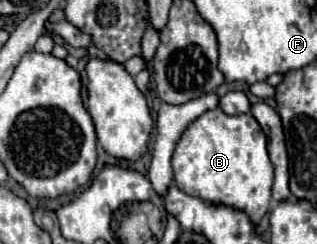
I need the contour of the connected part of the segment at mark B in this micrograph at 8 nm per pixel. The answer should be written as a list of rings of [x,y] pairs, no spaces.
[[[221,109],[205,111],[201,117],[197,117],[181,135],[181,139],[175,145],[173,151],[173,175],[175,185],[203,201],[209,201],[213,205],[229,205],[233,209],[243,211],[253,227],[259,227],[263,215],[269,211],[271,203],[271,185],[273,185],[273,171],[271,161],[267,155],[267,137],[263,135],[259,123],[249,113],[245,115],[225,115]]]

